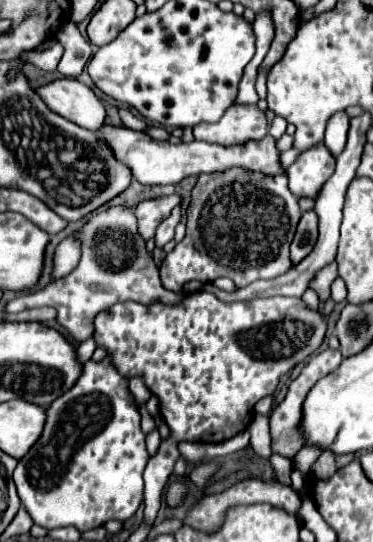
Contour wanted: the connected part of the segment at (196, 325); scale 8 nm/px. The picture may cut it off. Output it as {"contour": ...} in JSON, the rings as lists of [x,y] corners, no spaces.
{"contour":[[[194,292],[194,294],[186,294],[186,298],[178,304],[162,304],[162,302],[156,302],[156,304],[138,304],[138,302],[118,302],[114,306],[110,306],[106,312],[100,312],[100,316],[94,318],[94,340],[96,340],[96,346],[98,348],[106,348],[106,354],[110,356],[114,368],[118,368],[118,372],[122,372],[122,376],[126,376],[128,380],[134,378],[134,376],[140,376],[146,384],[146,388],[158,398],[160,402],[160,414],[164,418],[164,422],[168,424],[168,428],[172,430],[172,438],[162,442],[160,444],[160,450],[156,456],[150,458],[146,470],[144,470],[144,524],[152,526],[154,524],[154,518],[156,518],[156,512],[160,508],[160,500],[162,500],[162,492],[168,484],[168,478],[172,476],[172,466],[176,462],[176,458],[180,456],[178,452],[178,442],[182,440],[188,440],[188,442],[202,442],[202,444],[218,444],[218,442],[226,442],[230,440],[232,436],[240,434],[242,430],[248,428],[250,424],[250,416],[254,414],[254,404],[258,400],[262,400],[264,396],[272,396],[276,392],[276,386],[280,382],[280,378],[292,370],[298,362],[302,362],[308,354],[312,354],[314,350],[318,350],[318,346],[322,344],[324,340],[324,334],[326,334],[326,320],[320,312],[312,312],[306,308],[306,304],[300,300],[300,298],[282,298],[282,296],[274,296],[274,298],[258,298],[258,300],[248,300],[248,302],[222,302],[218,300],[212,292]]]}

